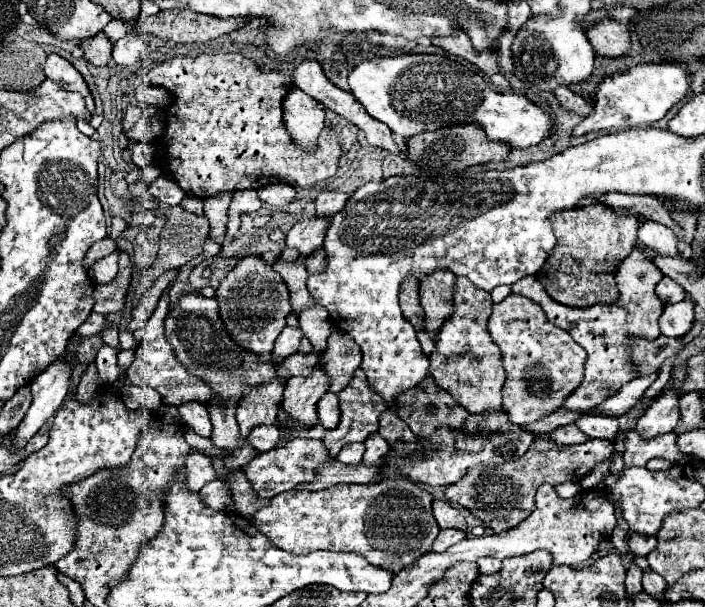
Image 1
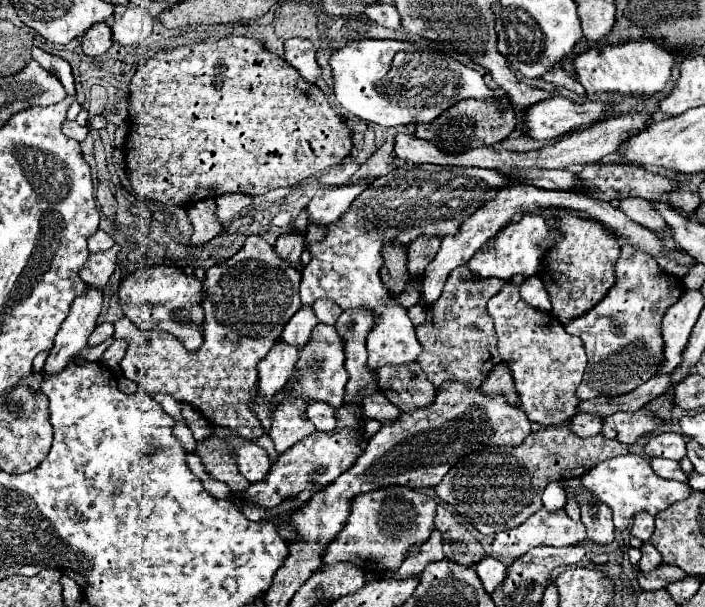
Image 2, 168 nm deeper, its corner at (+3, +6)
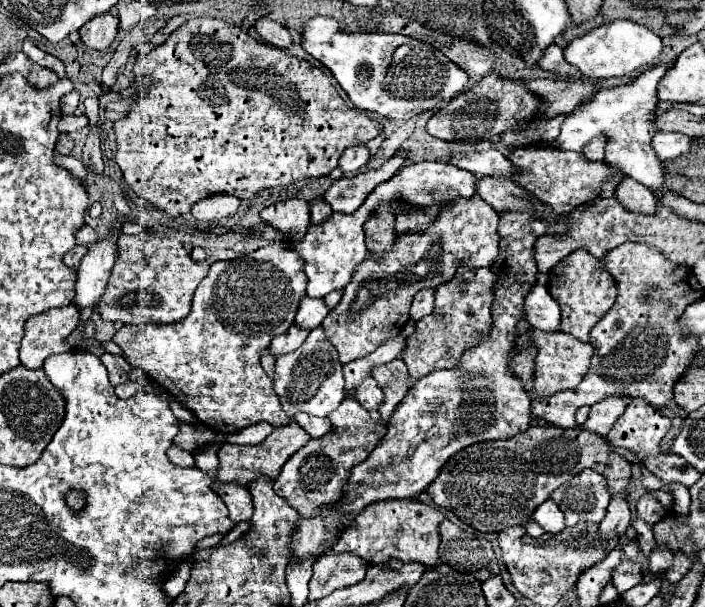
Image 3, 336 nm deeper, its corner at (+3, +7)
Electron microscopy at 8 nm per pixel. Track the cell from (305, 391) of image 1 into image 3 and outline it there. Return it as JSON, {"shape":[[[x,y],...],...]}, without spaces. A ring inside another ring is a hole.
{"shape":[[[290,421],[290,425],[284,427],[276,427],[262,443],[258,445],[237,445],[224,443],[218,451],[218,481],[222,485],[226,483],[238,483],[248,487],[252,481],[260,479],[260,477],[272,477],[276,479],[280,475],[282,465],[288,461],[290,455],[294,455],[300,447],[304,447],[310,441],[308,433],[304,433],[304,429],[296,423]]]}

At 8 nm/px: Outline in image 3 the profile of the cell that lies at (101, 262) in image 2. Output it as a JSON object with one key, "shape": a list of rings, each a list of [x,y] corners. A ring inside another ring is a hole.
{"shape":[[[76,245],[74,249],[70,249],[70,251],[68,251],[68,253],[62,257],[62,261],[64,261],[64,265],[68,265],[70,269],[78,271],[78,265],[80,265],[80,261],[82,261],[84,253],[86,253],[86,247],[82,247],[82,245]]]}

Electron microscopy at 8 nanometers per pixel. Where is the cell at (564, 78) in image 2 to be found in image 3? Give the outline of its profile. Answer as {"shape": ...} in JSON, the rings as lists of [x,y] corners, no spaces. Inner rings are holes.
{"shape":[[[552,43],[546,53],[538,59],[538,65],[546,71],[552,71],[552,73],[560,73],[560,75],[568,75],[568,77],[580,77],[578,69],[574,69],[574,65],[570,65],[566,59],[564,59],[564,53],[562,53],[562,47],[558,43]]]}

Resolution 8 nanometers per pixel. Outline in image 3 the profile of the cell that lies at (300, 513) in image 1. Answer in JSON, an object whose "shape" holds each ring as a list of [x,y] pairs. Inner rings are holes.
{"shape":[[[416,499],[402,501],[380,501],[376,505],[368,505],[362,513],[356,515],[356,527],[346,529],[340,535],[334,551],[352,551],[366,559],[368,565],[382,565],[386,559],[396,557],[404,563],[422,563],[432,569],[438,565],[438,547],[440,547],[440,531],[438,525],[444,521],[444,513],[436,507],[420,503]]]}

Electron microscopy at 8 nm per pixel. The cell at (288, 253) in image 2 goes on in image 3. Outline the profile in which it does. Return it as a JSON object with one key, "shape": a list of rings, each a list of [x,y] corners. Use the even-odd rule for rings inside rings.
{"shape":[[[288,199],[262,209],[260,217],[280,229],[286,241],[298,241],[304,237],[310,225],[310,203],[304,199]]]}

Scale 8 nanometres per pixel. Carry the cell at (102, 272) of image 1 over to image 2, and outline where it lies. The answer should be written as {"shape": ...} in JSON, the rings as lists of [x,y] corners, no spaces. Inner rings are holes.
{"shape":[[[98,230],[94,236],[88,238],[88,250],[90,250],[92,254],[104,252],[104,250],[108,250],[108,248],[112,248],[112,246],[114,246],[112,236],[106,234],[106,232],[102,232],[102,230]]]}

